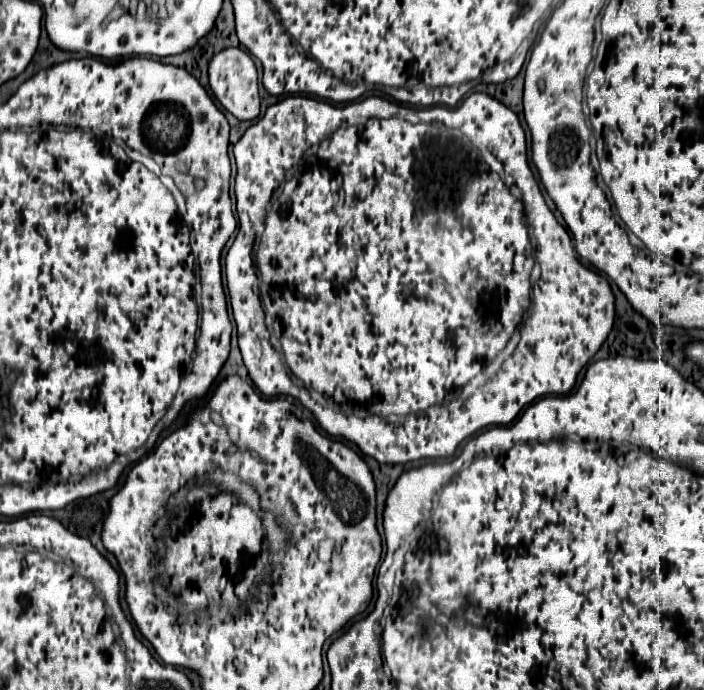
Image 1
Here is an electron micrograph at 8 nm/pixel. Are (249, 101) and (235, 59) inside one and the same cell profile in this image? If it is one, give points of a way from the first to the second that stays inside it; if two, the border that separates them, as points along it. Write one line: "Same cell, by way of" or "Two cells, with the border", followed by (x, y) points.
Same cell, by way of (237, 83)

